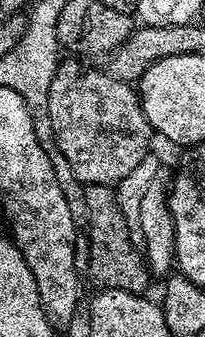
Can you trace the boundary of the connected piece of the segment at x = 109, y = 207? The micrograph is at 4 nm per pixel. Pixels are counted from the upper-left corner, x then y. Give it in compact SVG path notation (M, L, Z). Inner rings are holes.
M91 185L85 187L85 192L88 200L88 228L84 232L90 238L89 277L95 278L99 287L108 290L145 295L146 285L152 281L152 275L143 251L136 245L131 223L130 226L126 223L128 215L120 212L117 193L108 186Z

